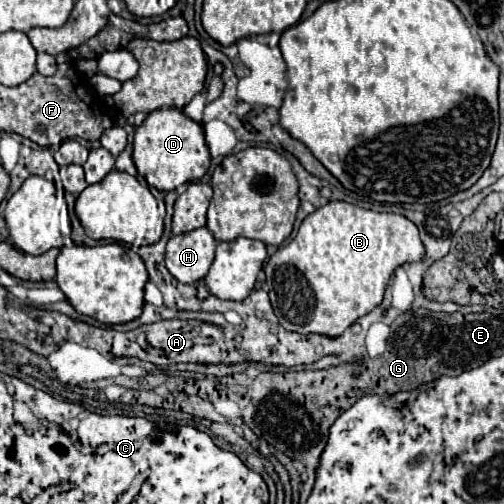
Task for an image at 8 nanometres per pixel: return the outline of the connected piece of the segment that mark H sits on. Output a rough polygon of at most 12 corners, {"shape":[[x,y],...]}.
{"shape":[[206,227],[166,245],[166,269],[180,283],[206,277],[216,239]]}

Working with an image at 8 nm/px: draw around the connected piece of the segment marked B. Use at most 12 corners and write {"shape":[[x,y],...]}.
{"shape":[[310,213],[264,267],[286,331],[338,337],[422,261],[404,215]]}

